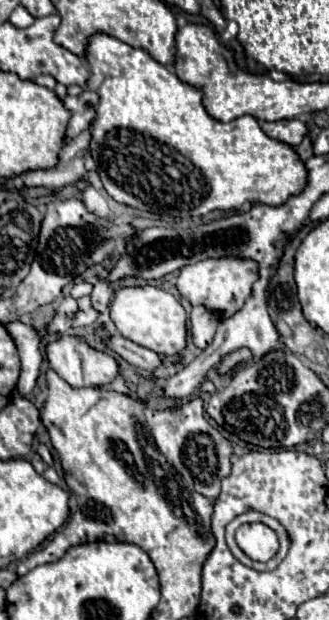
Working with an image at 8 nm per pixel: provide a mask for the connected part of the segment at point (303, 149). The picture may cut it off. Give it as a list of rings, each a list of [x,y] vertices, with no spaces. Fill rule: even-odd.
[[[309,133],[303,137],[303,141],[295,147],[297,151],[299,151],[299,157],[303,159],[303,161],[307,161],[311,155],[313,155],[313,141],[311,141],[311,137],[309,137]]]

